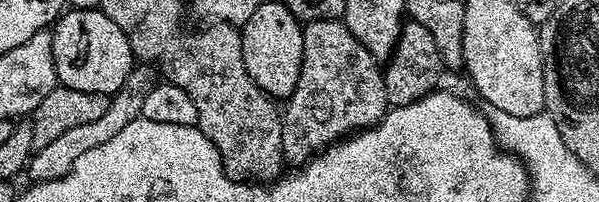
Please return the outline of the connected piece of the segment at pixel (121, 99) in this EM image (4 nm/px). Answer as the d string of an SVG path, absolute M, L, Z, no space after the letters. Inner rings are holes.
M138 65L131 71L130 76L126 78L126 84L114 94L110 100L110 107L104 113L104 117L99 117L97 121L88 121L88 125L76 125L76 129L68 129L64 137L56 137L56 141L49 145L37 148L34 154L30 156L28 164L28 175L31 180L43 183L64 177L72 169L76 157L88 153L88 149L96 149L96 145L104 145L104 141L112 141L124 125L128 125L133 119L139 118L144 105L144 97L148 97L150 88L155 82L154 76L149 66Z

